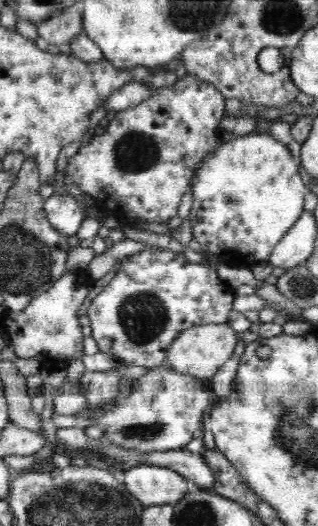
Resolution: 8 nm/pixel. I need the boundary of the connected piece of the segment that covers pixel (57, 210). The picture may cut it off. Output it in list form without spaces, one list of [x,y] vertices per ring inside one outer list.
[[[67,193],[51,195],[45,200],[44,209],[51,226],[65,235],[73,236],[84,219],[79,203]]]

